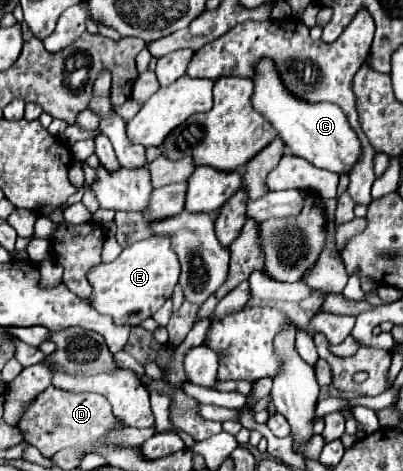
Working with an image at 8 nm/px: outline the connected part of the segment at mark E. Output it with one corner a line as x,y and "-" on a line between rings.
152,235
126,247
112,263
100,263
88,273
88,279
94,287
90,301
98,313
110,315
114,323
138,325
164,305
178,283
178,275
180,259
172,249
172,237

